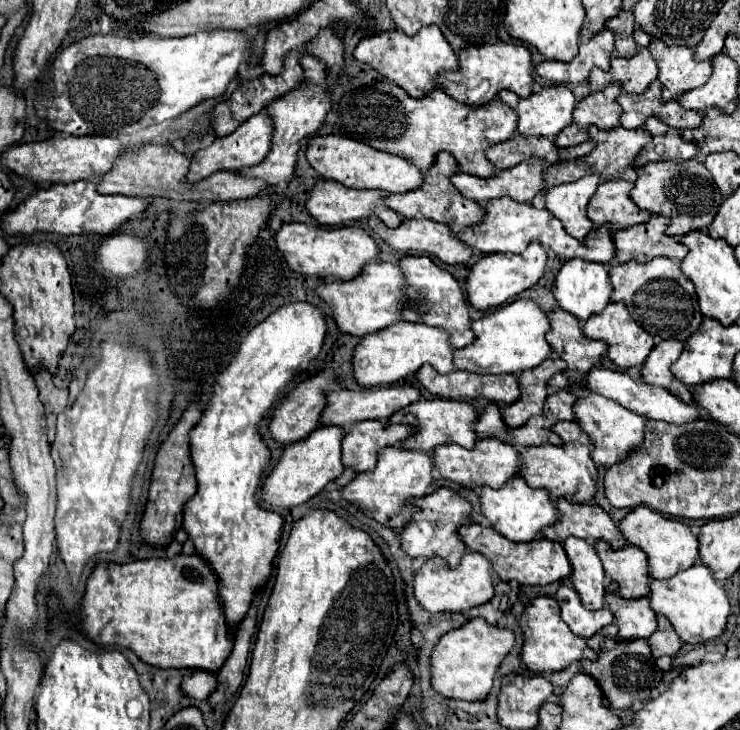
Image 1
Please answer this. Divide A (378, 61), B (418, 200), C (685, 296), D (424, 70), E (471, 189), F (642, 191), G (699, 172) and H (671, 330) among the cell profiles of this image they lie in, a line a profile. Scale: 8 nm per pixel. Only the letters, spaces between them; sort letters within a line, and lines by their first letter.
A D
B
C H
E
F G

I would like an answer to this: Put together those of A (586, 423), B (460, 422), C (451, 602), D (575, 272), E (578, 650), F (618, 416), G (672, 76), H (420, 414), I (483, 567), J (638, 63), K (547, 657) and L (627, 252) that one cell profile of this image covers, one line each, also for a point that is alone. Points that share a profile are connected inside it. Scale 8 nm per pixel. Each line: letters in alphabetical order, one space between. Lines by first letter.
A F
B H
C I
D
E K
G
J
L

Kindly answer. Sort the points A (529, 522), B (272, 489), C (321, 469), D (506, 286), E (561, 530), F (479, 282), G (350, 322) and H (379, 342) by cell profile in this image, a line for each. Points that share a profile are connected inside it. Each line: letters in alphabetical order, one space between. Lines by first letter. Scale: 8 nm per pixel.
A
B C
D F
E
G
H

